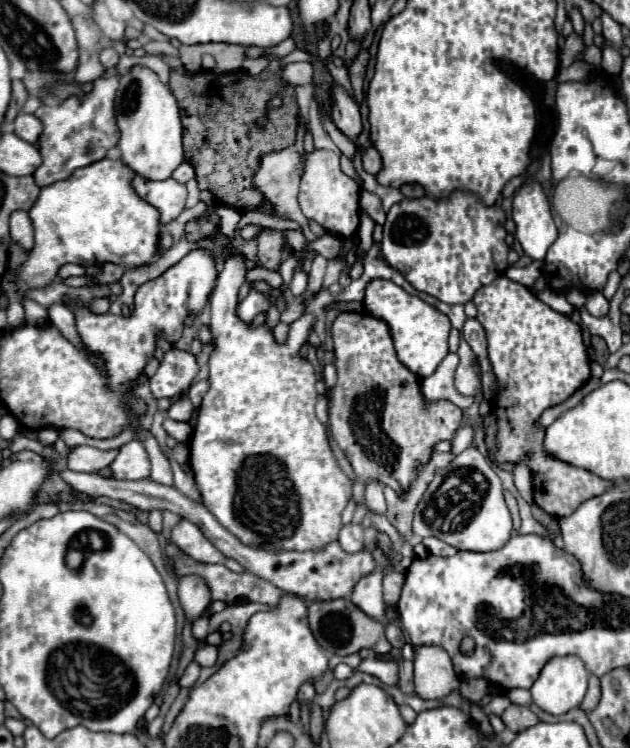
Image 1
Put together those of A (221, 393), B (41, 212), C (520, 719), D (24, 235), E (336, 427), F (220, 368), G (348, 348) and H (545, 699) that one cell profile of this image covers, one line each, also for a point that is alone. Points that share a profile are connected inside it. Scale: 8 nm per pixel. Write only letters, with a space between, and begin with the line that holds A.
A F
B
C
D
E G
H

